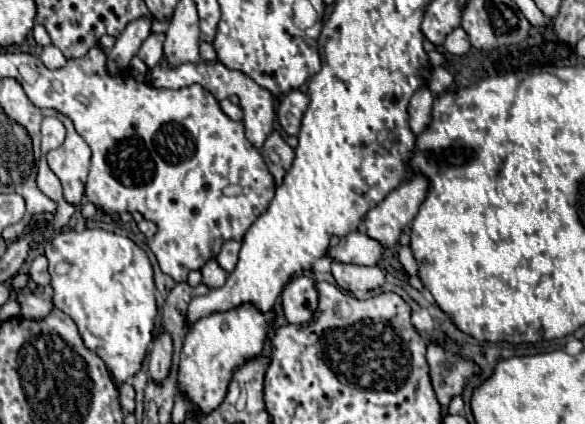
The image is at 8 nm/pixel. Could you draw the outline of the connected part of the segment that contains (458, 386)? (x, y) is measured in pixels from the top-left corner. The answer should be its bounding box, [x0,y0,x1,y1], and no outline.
[426,344,480,406]

